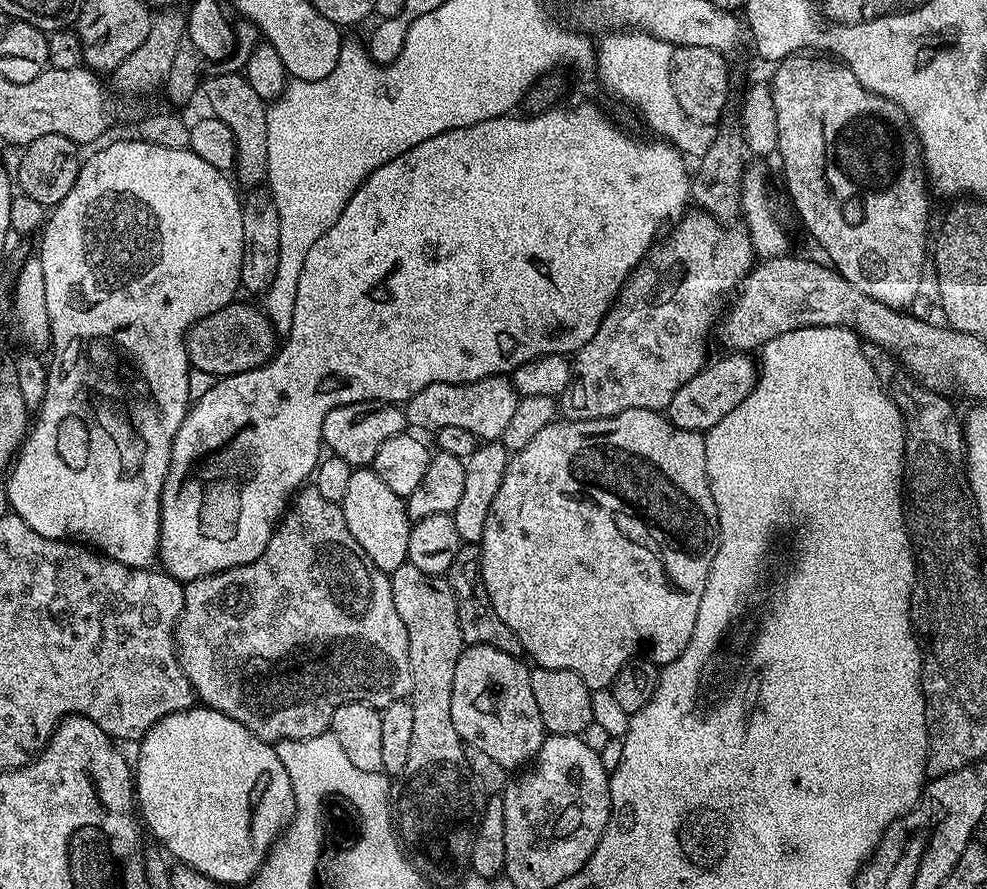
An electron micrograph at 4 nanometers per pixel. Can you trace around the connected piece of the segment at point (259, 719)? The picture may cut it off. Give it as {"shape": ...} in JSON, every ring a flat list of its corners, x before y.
{"shape":[[305,486,296,493,290,507,277,523,266,550,253,564,215,572,212,576,199,576,184,584,184,609,176,622,176,657,190,686,196,691,197,701,203,707,218,710,234,718,234,722,242,722,242,726,246,726,255,736,269,742,314,738,331,729,334,710,338,706,370,704,373,708,382,710,405,699,412,691,408,635,394,606,389,573,378,570,378,566,374,566,374,562,366,558,366,550,362,550,358,542,354,542,350,526,346,526,343,507,330,502,330,498,322,498,322,494,318,494,314,486]]}

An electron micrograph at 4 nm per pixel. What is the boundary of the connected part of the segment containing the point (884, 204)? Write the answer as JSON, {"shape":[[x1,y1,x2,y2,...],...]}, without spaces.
{"shape":[[793,54,775,65,776,73,770,79,772,101,774,102,774,118,778,126,778,138,776,139,776,152,784,163,784,184,788,187,788,196,804,223,804,228,816,239,816,244,825,252,827,263,840,273,846,282,858,286,862,294,874,298,891,308,908,310,916,300,920,292,920,275,924,272,924,255,930,252,930,232,928,236,928,196,924,193,926,188,926,173,922,163,922,153,915,132,909,124,906,114,901,108,866,90,858,78,848,69,848,65,837,62,823,55,804,56,805,54]]}

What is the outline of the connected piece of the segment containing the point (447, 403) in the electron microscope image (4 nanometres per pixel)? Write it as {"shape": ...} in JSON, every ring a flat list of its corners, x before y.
{"shape":[[507,375,482,378,469,384,431,384,426,390,418,390,406,402,406,420,416,428,435,430,446,426,459,426,461,430,470,430,477,441,496,442,501,439,514,418,516,409,516,388]]}

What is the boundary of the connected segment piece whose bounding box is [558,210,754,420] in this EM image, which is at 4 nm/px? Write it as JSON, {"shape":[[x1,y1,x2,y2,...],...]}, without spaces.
{"shape":[[688,210,671,225,672,233,668,237,665,235,649,248,647,256,628,277,620,295,602,318,594,338,574,353,572,382,567,392,558,398,558,412,563,419,597,420,639,408,660,412,667,409,678,389,700,372,709,359,708,331,711,328,713,331,717,323,716,307,720,299,735,293,754,266,747,231,732,227,736,226,715,220,705,212]]}

